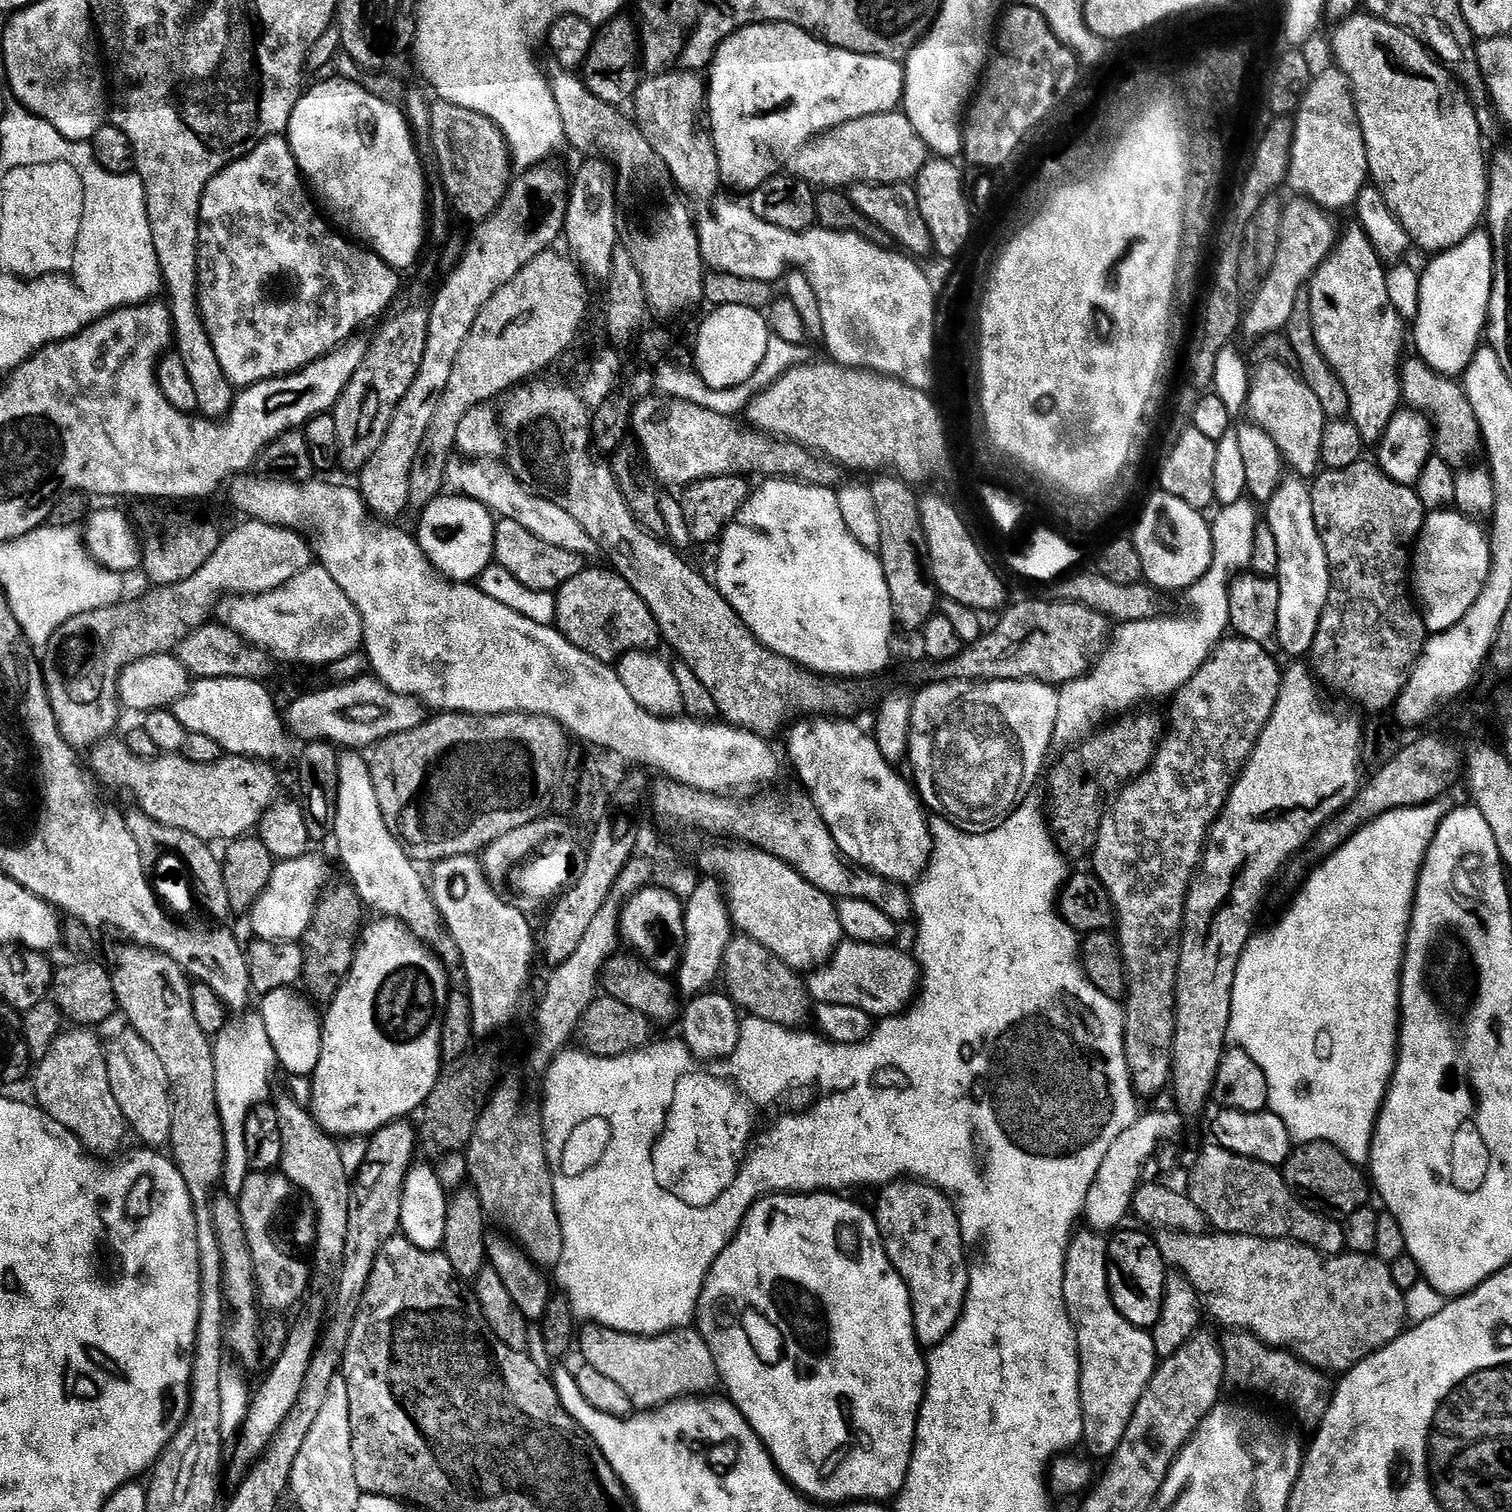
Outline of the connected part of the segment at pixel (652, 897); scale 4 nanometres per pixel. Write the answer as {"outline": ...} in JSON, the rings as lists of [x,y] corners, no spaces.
{"outline":[[[648,886],[636,892],[628,900],[624,912],[619,913],[623,939],[633,948],[635,955],[654,972],[672,974],[682,960],[684,947],[684,909],[674,893],[664,888]]]}

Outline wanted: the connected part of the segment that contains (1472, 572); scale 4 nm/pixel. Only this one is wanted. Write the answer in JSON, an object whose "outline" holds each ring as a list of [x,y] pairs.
{"outline":[[[1441,510],[1425,515],[1424,524],[1420,529],[1418,547],[1413,551],[1410,562],[1410,586],[1417,601],[1422,600],[1425,609],[1422,610],[1424,626],[1427,633],[1446,632],[1454,627],[1470,606],[1476,602],[1488,580],[1488,566],[1490,563],[1490,544],[1487,535],[1474,524],[1469,517],[1454,510]]]}

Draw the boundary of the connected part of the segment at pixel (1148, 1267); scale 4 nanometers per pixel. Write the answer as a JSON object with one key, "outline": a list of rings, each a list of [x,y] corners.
{"outline":[[[1144,1232],[1111,1233],[1108,1245],[1108,1289],[1114,1306],[1136,1328],[1151,1330],[1158,1322],[1164,1297],[1166,1265],[1155,1239]]]}

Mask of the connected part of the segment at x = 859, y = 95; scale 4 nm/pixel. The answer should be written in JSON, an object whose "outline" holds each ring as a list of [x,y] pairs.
{"outline":[[[751,23],[733,33],[716,49],[706,76],[706,124],[712,127],[710,135],[716,148],[721,185],[725,189],[751,194],[779,173],[776,171],[784,155],[795,153],[809,140],[847,120],[895,112],[903,99],[903,63],[835,48],[795,24]]]}

